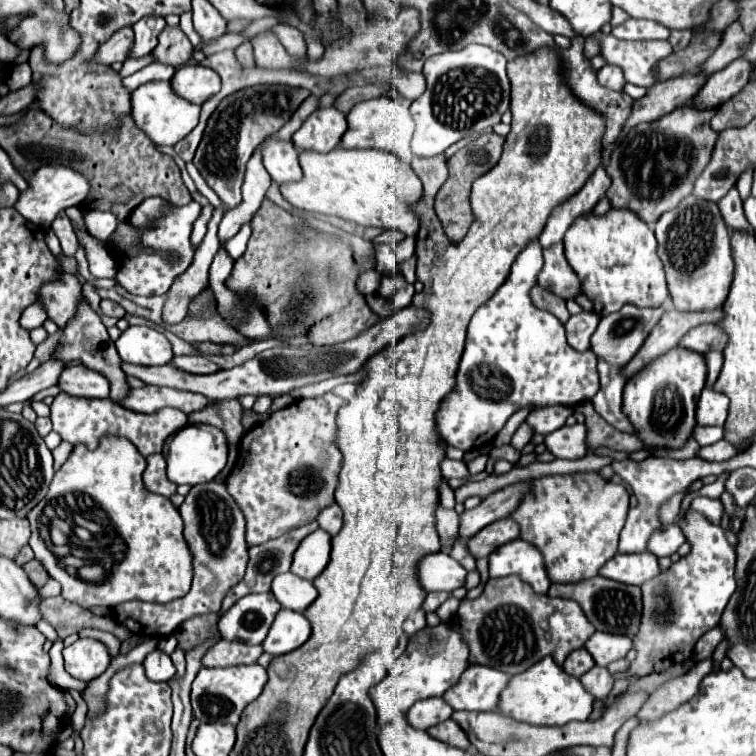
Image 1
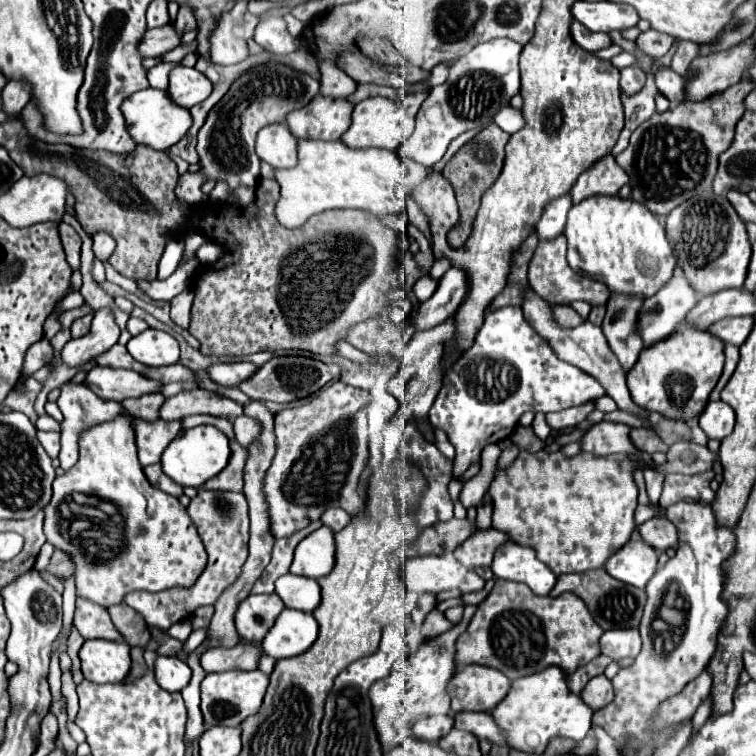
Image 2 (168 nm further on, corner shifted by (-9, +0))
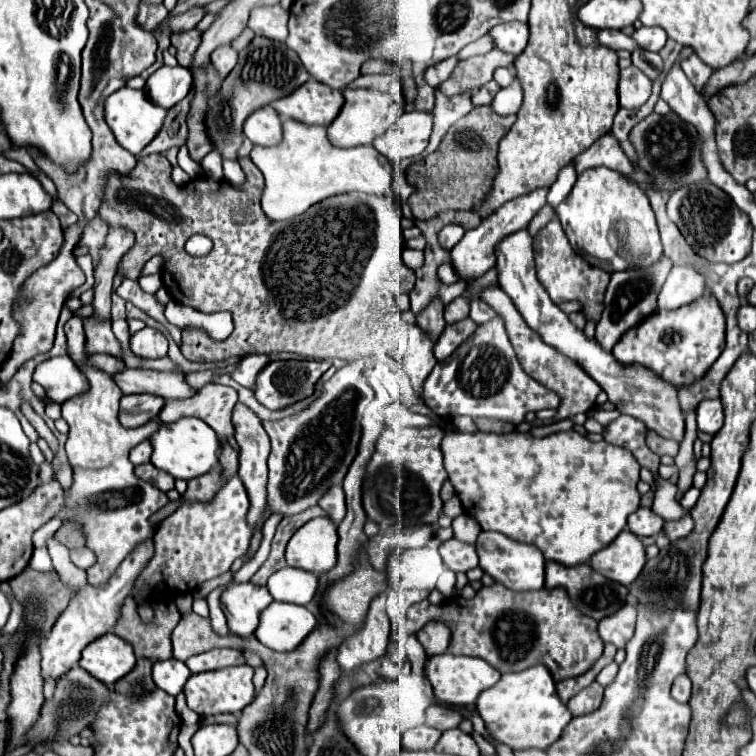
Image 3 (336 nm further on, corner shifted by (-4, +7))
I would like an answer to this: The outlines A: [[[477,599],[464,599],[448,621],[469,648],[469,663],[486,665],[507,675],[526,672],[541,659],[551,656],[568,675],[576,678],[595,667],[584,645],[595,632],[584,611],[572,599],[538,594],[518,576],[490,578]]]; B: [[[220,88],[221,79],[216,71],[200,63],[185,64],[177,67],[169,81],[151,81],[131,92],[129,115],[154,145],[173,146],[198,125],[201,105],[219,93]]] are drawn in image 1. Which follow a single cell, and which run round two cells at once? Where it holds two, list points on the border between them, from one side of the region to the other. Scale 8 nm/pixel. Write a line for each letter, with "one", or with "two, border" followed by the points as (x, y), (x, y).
A: two, border (583, 648), (573, 650), (561, 666)
B: two, border (170, 80), (170, 86), (176, 94), (200, 106)

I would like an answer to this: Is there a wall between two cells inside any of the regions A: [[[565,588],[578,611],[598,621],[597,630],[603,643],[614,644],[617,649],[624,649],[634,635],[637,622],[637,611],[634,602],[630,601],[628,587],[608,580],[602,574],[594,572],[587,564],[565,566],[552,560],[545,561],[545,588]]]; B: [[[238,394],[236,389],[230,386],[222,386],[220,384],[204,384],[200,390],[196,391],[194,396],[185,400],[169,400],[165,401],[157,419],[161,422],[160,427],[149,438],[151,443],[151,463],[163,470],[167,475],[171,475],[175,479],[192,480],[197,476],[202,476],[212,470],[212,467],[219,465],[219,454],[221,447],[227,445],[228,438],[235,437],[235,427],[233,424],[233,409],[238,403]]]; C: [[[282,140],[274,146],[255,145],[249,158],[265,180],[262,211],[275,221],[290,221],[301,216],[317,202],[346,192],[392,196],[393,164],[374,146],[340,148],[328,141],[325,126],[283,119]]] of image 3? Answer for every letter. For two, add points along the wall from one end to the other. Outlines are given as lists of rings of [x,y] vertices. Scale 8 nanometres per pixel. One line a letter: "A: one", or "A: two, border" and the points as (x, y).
A: two, border (630, 601), (614, 612), (598, 621)
B: two, border (161, 423), (175, 421), (184, 416), (199, 417), (215, 433), (217, 440), (222, 445)
C: one

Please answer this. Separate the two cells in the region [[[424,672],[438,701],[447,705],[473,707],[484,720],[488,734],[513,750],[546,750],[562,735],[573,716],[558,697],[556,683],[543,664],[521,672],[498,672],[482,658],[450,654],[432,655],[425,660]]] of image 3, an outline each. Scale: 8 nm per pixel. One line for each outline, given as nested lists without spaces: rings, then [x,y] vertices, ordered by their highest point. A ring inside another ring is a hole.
[[[450,654],[432,655],[425,660],[424,672],[426,678],[434,690],[434,696],[438,701],[447,705],[458,705],[460,707],[473,707],[481,692],[494,687],[501,678],[501,672],[486,663],[482,658]]]
[[[543,664],[501,674],[494,687],[488,688],[478,696],[474,709],[484,720],[488,734],[513,750],[538,748],[546,750],[562,735],[573,716],[558,697],[556,683]]]

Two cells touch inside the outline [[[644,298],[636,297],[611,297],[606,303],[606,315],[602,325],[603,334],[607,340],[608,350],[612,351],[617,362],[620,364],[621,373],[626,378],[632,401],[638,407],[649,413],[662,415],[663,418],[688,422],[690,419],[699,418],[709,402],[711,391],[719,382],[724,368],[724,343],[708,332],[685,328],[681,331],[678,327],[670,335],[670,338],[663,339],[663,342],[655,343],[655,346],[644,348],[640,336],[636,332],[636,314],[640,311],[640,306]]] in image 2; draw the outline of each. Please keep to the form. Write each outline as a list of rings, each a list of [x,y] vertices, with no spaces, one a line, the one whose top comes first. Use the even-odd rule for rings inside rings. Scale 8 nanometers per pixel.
[[[611,297],[607,300],[607,312],[600,325],[608,350],[616,357],[624,376],[633,370],[641,350],[644,349],[636,332],[636,314],[639,313],[643,300],[642,297]]]
[[[678,327],[663,342],[641,350],[633,370],[625,376],[632,401],[649,413],[688,422],[699,418],[724,368],[724,343],[708,332]]]

